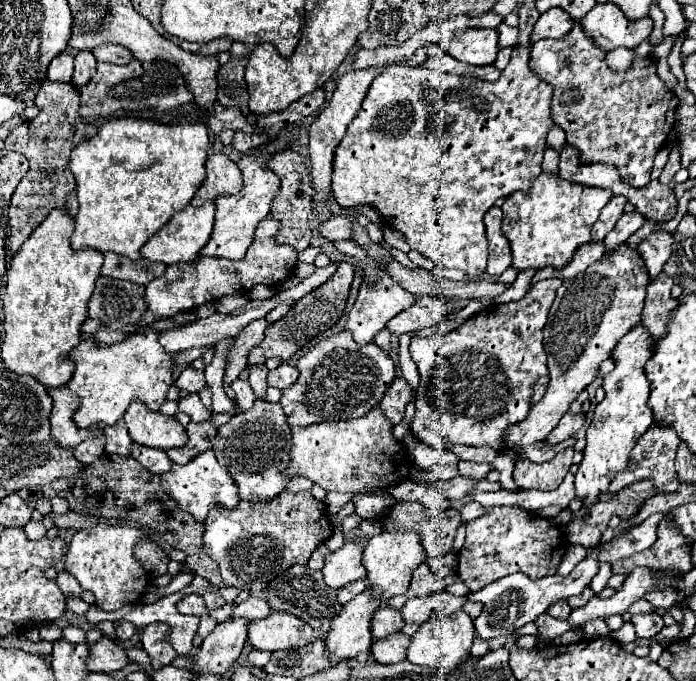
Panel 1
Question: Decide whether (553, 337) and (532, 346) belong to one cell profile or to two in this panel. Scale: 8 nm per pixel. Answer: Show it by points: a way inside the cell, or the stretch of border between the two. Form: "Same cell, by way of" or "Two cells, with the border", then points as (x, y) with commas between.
Two cells, with the border (549, 375), (542, 330), (547, 324), (551, 305), (554, 303), (556, 292), (562, 285), (563, 280)

